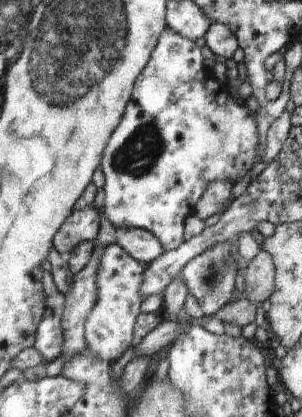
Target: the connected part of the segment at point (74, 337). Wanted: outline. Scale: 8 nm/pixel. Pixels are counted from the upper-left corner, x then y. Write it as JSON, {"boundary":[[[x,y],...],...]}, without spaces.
{"boundary":[[[94,240],[92,255],[86,267],[74,275],[72,286],[66,292],[66,302],[64,309],[60,311],[60,320],[64,328],[64,346],[62,353],[65,362],[70,362],[70,358],[80,356],[86,347],[84,339],[84,324],[88,318],[88,312],[94,308],[98,300],[98,288],[96,288],[96,274],[98,274],[98,262],[102,254],[106,252],[106,247],[97,244]]]}

